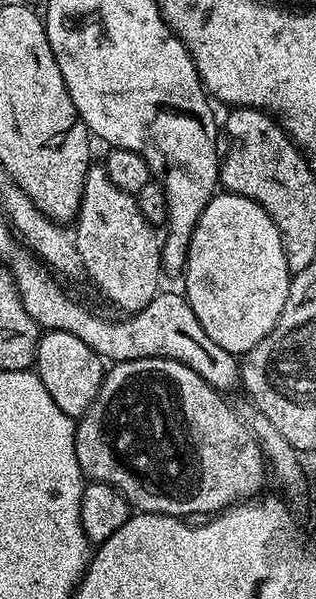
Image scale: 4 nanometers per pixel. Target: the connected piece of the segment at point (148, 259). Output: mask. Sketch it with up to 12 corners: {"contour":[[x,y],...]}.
{"contour":[[91,164],[72,228],[85,276],[127,314],[160,292],[160,233]]}

